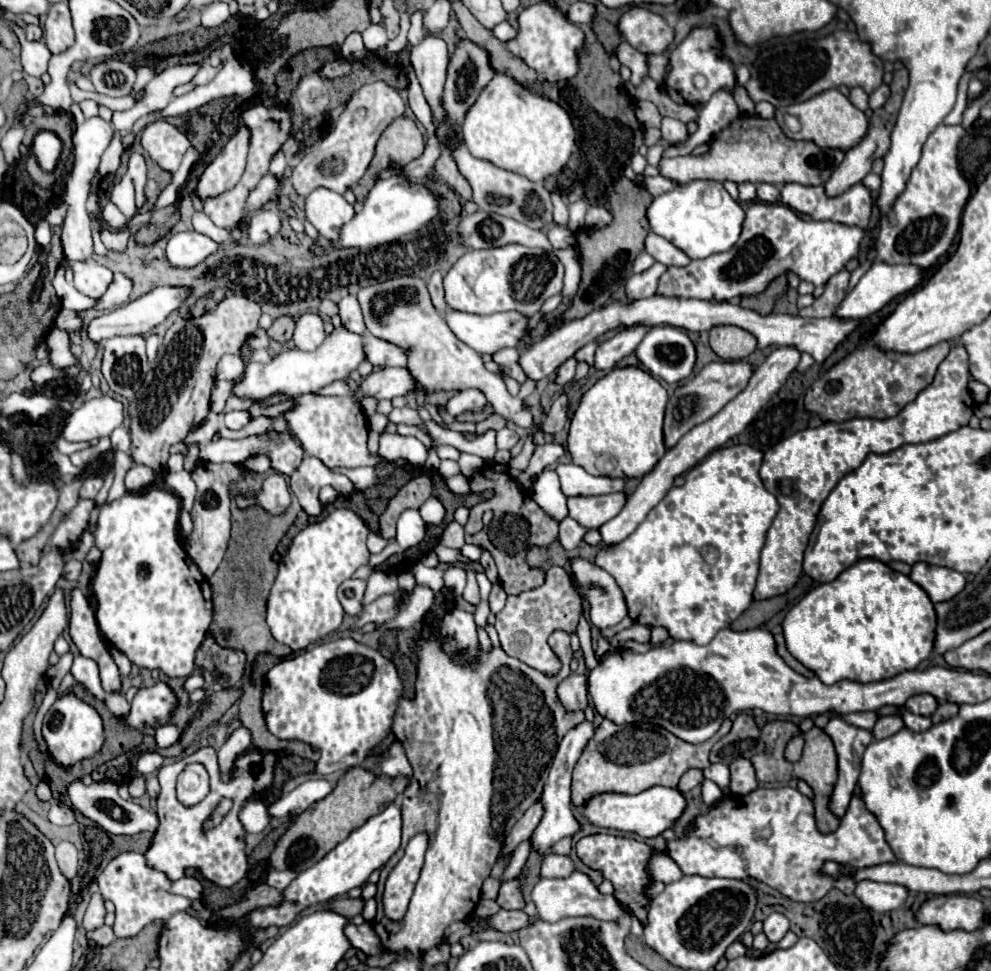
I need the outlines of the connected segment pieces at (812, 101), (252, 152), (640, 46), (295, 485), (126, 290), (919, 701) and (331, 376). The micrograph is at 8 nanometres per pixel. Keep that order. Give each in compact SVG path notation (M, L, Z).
M835 88L825 90L825 92L821 92L821 94L805 100L805 102L801 102L801 104L787 106L785 112L791 114L791 116L795 116L795 118L801 122L801 132L795 134L795 132L787 130L783 122L779 122L781 128L783 128L783 132L785 132L789 138L793 138L793 140L811 140L811 142L815 142L815 144L821 146L821 148L847 150L847 148L853 148L855 144L859 144L859 140L867 134L867 124L869 124L867 116L865 116L859 108L855 108L855 106L847 100L847 96L843 96L843 94L841 94L839 90L835 90Z
M253 106L241 114L245 126L251 132L251 146L247 156L245 176L261 180L269 172L269 162L291 134L289 108L277 106Z
M629 8L621 20L619 30L623 38L643 54L661 54L675 38L675 30L659 16L645 8Z
M303 458L301 466L291 474L291 490L295 492L303 512L307 512L307 516L321 514L319 490L327 485L332 485L345 497L355 492L355 486L347 476L331 472L317 458Z
M115 274L107 292L101 298L97 298L99 304L95 304L95 310L111 310L123 306L129 300L129 294L131 294L131 280L123 274Z
M917 694L911 696L905 704L905 708L913 714L921 714L921 716L931 716L937 708L937 700L931 694Z
M345 328L333 330L325 342L313 350L313 352L303 352L303 350L281 350L277 356L273 356L269 362L249 362L243 370L243 376L239 382L233 384L231 394L235 394L241 400L267 400L271 396L299 396L307 392L317 392L319 388L343 380L349 376L351 370L357 368L357 364L365 360L363 346L361 346L361 336L347 332Z

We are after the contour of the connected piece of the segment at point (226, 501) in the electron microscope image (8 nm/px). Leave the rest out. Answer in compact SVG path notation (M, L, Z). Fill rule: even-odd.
M199 462L195 470L191 472L191 478L197 484L197 496L191 508L191 520L193 520L193 532L187 536L185 548L191 560L197 564L203 576L211 576L217 566L223 560L223 554L227 550L229 542L229 530L231 530L231 496L229 490L237 480L243 480L243 470L239 464L211 464L211 462Z

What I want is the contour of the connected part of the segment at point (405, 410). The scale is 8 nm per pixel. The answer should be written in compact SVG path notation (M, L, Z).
M403 406L403 408L393 408L389 412L389 422L393 424L407 424L407 426L417 426L423 434L427 434L427 428L423 426L423 420L419 418L417 410L413 410L411 406Z

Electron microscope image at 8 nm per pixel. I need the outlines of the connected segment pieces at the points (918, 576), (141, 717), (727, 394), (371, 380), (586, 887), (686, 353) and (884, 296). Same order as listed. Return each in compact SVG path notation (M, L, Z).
M919 562L913 566L911 580L927 592L931 602L951 600L955 594L959 594L965 588L963 574L959 574L951 568L931 566L925 562Z
M163 682L151 686L151 688L141 688L131 702L131 712L125 718L125 722L133 728L151 730L157 722L169 722L169 716L175 708L175 696L171 688Z
M711 362L697 376L681 382L679 388L675 390L675 394L669 398L667 412L665 412L665 424L663 424L665 448L667 450L673 448L683 434L687 434L691 428L707 422L727 402L731 402L747 386L751 372L753 372L753 368L747 362Z
M379 368L373 370L367 378L363 378L353 392L353 400L361 402L365 396L373 396L377 400L391 400L395 396L405 396L417 386L407 368Z
M573 872L569 878L541 878L531 890L531 900L535 902L539 916L547 922L559 922L561 918L569 916L593 916L599 920L617 920L621 914L627 913L627 909L621 908L621 904L612 894L601 894L597 886L589 880L589 876L581 872Z
M653 326L635 350L649 374L669 384L691 376L695 368L695 346L683 328Z
M875 260L873 266L869 268L869 272L859 280L859 284L841 300L841 304L835 310L835 318L839 320L861 320L867 318L875 312L879 312L883 306L887 306L895 296L905 294L909 290L913 290L917 284L921 284L921 280L933 270L931 268L915 268L915 264L883 264L881 260Z

